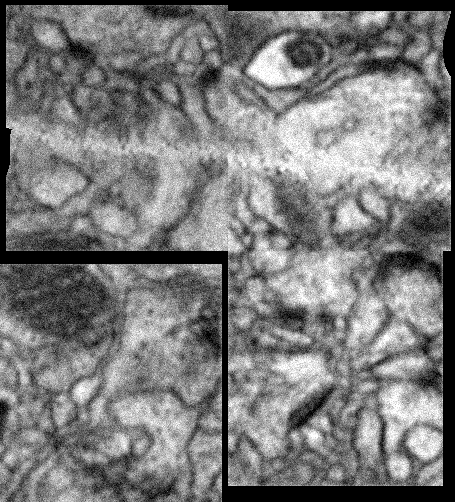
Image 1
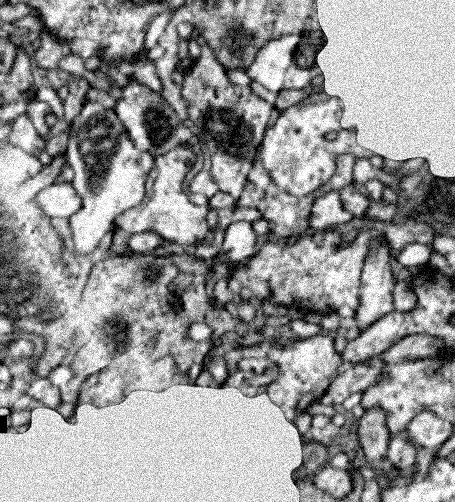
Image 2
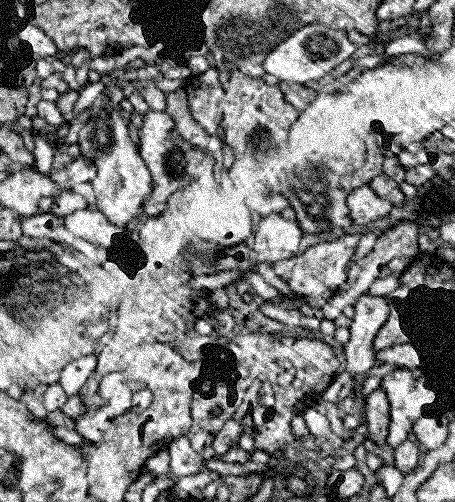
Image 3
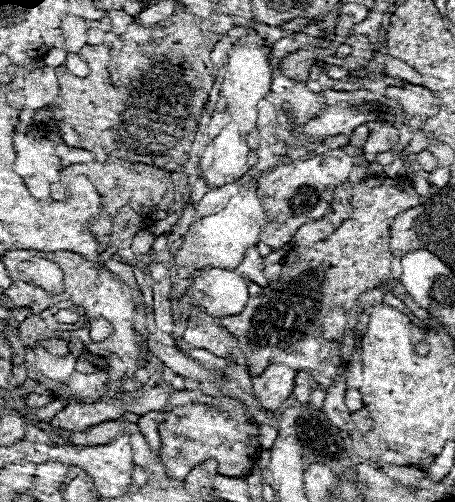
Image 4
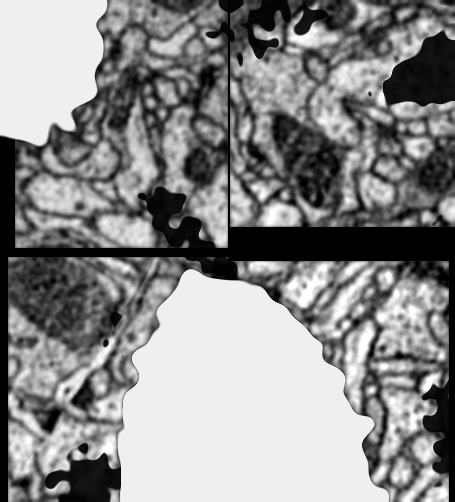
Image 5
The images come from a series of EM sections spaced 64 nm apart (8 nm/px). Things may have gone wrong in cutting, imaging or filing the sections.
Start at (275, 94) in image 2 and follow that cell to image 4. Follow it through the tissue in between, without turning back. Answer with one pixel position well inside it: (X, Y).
(376, 295)

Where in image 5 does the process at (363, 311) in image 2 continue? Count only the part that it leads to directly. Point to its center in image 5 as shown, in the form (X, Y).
(358, 344)

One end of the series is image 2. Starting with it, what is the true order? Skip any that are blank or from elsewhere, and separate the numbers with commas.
2, 1, 3, 5, 4

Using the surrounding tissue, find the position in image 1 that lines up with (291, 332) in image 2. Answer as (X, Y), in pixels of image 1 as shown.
(286, 343)

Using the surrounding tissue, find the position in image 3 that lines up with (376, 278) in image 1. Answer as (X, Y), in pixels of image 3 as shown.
(398, 285)

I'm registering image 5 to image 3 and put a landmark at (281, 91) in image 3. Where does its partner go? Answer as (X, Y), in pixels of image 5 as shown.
(298, 59)

